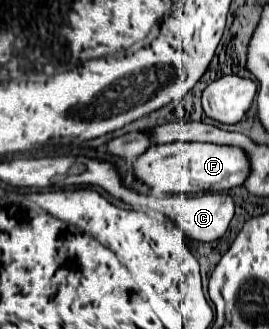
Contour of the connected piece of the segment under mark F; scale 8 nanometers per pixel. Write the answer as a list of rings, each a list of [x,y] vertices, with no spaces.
[[[171,142],[149,148],[133,162],[133,172],[143,180],[153,192],[225,192],[235,186],[241,186],[249,174],[251,164],[245,150],[239,146],[221,146],[207,142]]]

